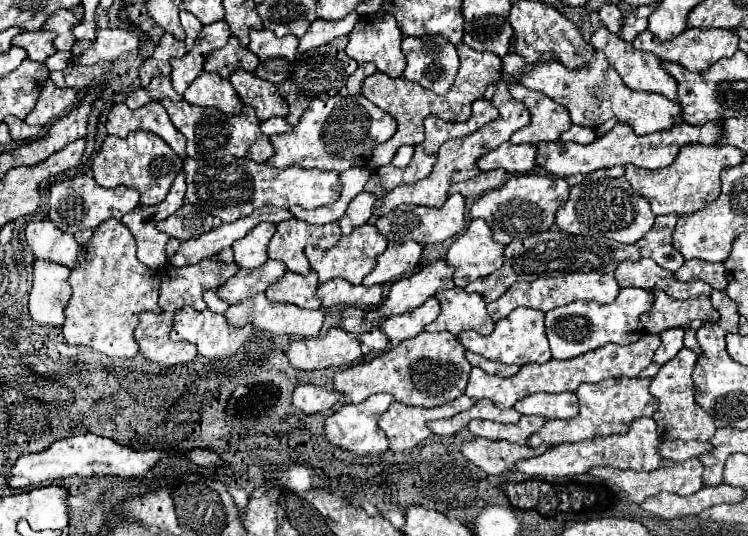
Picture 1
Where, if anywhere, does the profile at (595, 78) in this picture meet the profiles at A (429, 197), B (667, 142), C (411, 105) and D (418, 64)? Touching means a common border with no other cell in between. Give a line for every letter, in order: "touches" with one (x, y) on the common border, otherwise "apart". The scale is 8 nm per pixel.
A: touches (513, 76)
B: touches (651, 132)
C: touches (502, 66)
D: apart

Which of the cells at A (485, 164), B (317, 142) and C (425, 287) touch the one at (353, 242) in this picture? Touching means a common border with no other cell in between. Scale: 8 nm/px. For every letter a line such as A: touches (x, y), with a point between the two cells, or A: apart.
A: apart
B: apart
C: apart

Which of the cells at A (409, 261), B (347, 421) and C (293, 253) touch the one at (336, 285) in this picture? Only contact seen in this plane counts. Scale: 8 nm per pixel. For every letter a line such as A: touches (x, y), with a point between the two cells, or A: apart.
A: touches (371, 284)
B: apart
C: apart

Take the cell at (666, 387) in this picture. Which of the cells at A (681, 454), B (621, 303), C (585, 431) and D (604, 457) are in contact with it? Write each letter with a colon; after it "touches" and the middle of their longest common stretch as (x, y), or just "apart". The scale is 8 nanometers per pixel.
A: touches (686, 440)
B: apart
C: touches (654, 396)
D: touches (656, 428)

